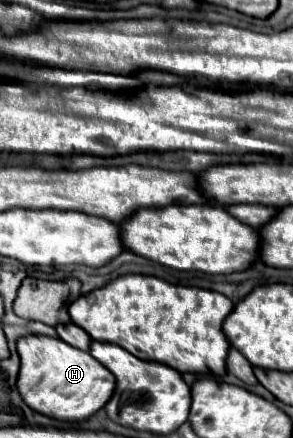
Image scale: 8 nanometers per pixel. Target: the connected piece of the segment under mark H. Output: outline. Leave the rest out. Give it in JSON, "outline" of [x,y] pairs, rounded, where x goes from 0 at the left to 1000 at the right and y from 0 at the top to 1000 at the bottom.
{"outline":[[[157,765],[68,769],[55,792],[68,811],[61,893],[82,920],[96,920],[96,929],[123,934],[130,943],[212,961],[287,961],[348,934],[382,906],[382,852],[362,838],[341,838],[341,829],[328,829],[307,806],[246,792],[212,774]]]}

